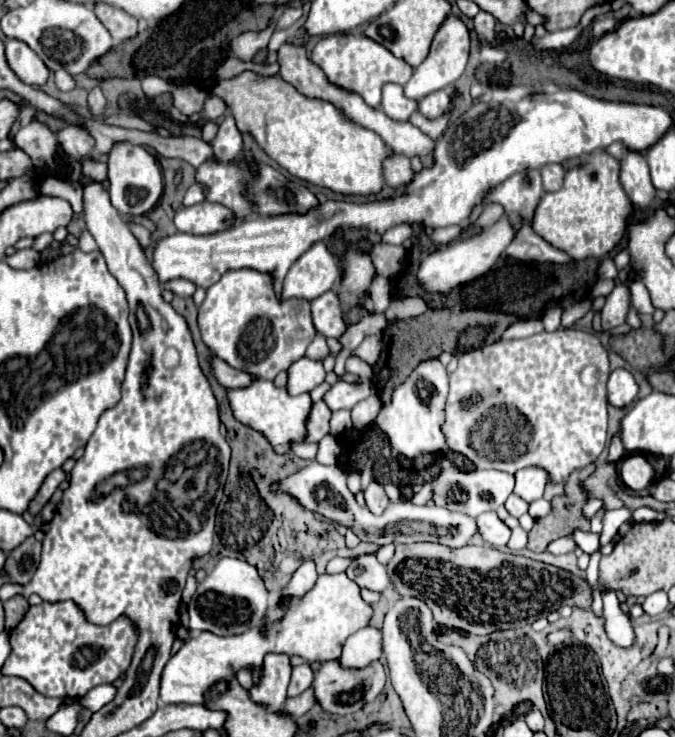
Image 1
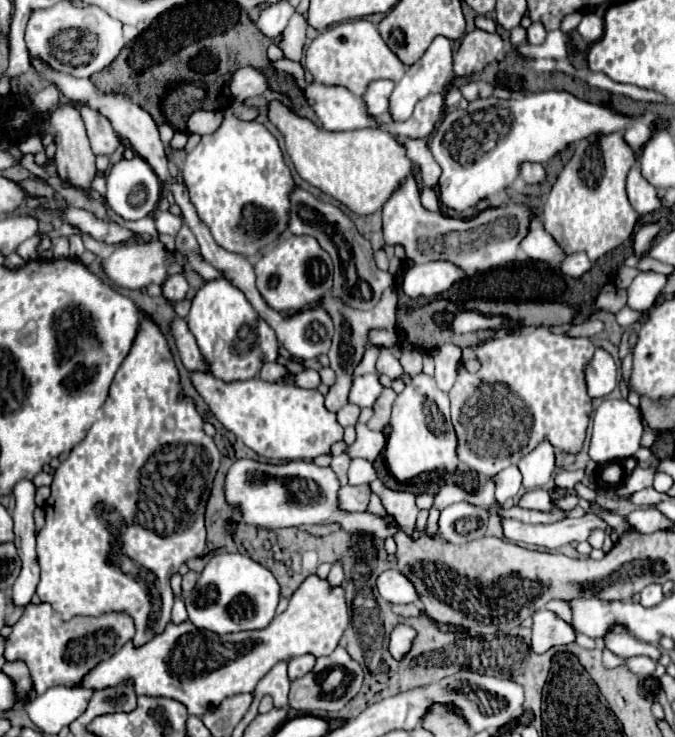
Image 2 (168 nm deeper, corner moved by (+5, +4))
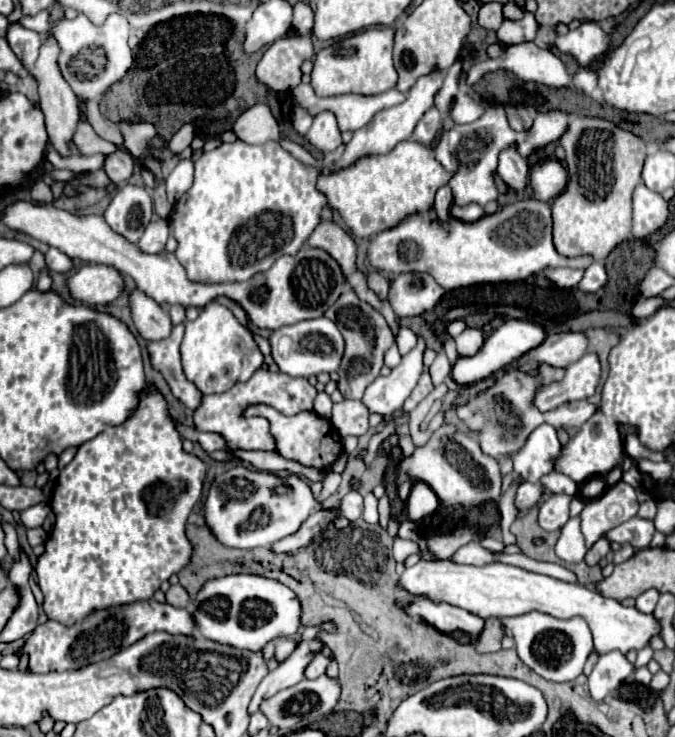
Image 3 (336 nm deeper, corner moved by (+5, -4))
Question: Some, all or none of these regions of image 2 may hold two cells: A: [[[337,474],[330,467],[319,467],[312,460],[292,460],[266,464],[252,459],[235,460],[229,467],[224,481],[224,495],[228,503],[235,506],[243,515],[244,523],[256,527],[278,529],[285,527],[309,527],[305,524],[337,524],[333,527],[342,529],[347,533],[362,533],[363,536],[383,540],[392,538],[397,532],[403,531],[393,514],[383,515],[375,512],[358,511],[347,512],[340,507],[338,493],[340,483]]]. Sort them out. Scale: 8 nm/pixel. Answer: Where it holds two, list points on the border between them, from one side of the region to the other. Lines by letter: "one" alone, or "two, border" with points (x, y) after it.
A: one

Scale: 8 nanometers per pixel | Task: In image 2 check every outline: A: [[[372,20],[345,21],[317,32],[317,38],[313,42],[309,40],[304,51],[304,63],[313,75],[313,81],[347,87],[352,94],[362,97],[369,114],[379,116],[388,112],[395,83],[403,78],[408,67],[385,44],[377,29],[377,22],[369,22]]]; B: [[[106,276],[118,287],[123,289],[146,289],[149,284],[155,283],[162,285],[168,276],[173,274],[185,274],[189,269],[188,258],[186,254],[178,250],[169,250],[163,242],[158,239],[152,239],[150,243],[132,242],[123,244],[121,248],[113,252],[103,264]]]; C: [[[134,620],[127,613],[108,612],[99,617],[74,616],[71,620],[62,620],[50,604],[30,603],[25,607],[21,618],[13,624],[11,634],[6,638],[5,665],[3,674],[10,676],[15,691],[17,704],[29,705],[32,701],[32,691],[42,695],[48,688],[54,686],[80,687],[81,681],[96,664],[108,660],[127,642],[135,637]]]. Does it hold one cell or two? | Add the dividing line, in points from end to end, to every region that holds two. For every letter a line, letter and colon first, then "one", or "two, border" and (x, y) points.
A: two, border (394, 83), (388, 78), (375, 79), (367, 86), (363, 96)
B: one
C: two, border (5, 661), (21, 660), (26, 665), (33, 690)

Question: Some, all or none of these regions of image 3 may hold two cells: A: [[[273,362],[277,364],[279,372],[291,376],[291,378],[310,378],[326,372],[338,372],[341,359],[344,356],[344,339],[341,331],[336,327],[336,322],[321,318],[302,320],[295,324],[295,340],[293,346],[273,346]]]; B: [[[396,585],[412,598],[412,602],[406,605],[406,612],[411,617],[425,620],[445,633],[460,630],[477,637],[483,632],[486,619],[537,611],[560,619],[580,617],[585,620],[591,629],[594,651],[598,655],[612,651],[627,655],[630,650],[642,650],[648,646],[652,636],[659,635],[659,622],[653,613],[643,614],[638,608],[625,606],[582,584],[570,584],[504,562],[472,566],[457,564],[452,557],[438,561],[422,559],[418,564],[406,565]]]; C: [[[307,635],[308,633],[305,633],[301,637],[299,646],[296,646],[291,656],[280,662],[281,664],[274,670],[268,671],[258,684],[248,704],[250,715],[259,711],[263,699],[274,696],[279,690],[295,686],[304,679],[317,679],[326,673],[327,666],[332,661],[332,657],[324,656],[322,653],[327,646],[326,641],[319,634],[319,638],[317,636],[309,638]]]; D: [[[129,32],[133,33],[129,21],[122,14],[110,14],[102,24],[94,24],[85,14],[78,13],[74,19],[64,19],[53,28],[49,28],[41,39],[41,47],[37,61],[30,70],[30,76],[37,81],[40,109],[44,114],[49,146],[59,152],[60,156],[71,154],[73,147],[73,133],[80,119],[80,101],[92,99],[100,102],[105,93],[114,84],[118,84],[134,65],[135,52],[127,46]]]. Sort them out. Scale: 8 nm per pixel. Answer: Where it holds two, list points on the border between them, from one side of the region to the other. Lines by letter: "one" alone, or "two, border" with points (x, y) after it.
A: one
B: two, border (412, 598), (423, 595), (435, 603), (445, 602), (455, 605), (485, 619)
C: two, border (322, 653), (317, 654), (306, 665), (303, 673), (305, 678)
D: two, border (46, 34), (49, 34), (58, 46), (57, 65), (62, 77), (80, 100)

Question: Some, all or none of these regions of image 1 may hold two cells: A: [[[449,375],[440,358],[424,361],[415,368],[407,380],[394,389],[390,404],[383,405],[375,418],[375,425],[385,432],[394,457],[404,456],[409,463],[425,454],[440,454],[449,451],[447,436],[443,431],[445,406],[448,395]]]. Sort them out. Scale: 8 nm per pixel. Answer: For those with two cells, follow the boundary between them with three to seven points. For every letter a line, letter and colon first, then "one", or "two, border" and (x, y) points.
A: one

